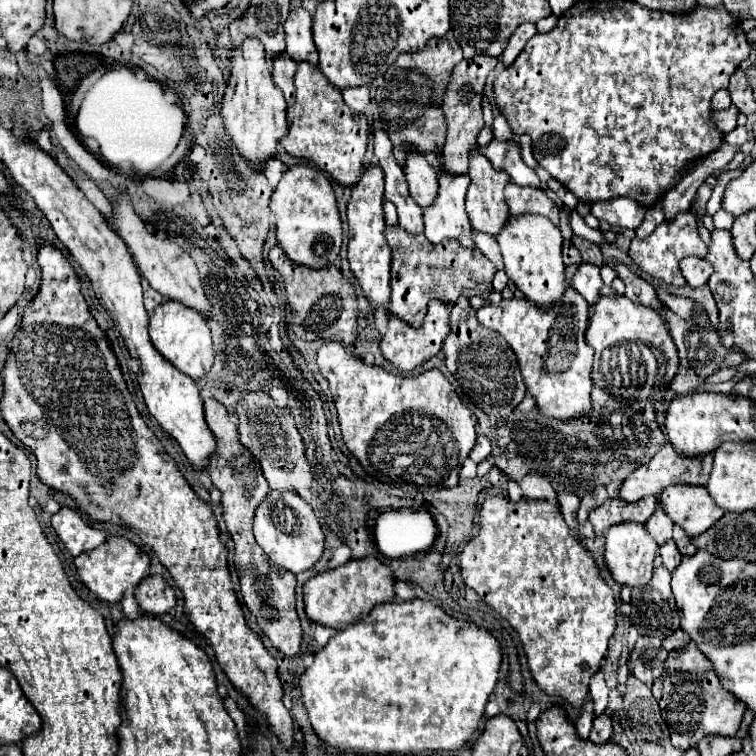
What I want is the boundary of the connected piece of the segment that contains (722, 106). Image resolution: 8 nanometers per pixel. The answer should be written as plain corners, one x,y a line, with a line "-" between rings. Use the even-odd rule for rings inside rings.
718,90
718,92
712,96
712,108
714,108
714,110
726,110
730,104
732,104
732,100
730,100
728,90

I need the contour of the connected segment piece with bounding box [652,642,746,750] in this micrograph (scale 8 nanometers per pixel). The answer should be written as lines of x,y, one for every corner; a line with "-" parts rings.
694,642
668,654
664,672
652,684
652,692
660,706
660,714
668,724
670,742
680,750
694,748
704,736
736,736
742,714
746,712
746,706
722,688
718,676
714,676
714,670
710,668
710,662
702,656
702,652
698,652

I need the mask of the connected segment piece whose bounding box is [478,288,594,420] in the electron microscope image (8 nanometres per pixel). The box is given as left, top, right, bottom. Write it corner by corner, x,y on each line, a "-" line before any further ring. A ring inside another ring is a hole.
570,288
570,292
566,294
566,300
562,300
562,304
554,308
554,312
538,312
538,308
534,308
534,304
530,304
530,300
526,298
502,300
500,304
484,304
478,310
478,322
484,328
498,332
510,344
510,348
514,350
518,358
518,366
520,366
520,374
526,384
526,392
534,396
536,406
542,414
546,414
548,418
556,418
556,420
584,418
590,414
592,410
592,402
590,402
590,390
592,390
590,370
592,368
590,364
592,364
594,350
584,342
584,332
588,326
588,304
582,300
582,296
578,296
578,292
572,292
-
572,308
574,308
574,318
568,318

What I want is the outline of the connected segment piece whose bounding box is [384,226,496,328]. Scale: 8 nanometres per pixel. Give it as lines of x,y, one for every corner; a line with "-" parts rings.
388,226
384,234
388,246
392,248
390,312
408,322
412,328
418,328
424,322
426,306
432,298
454,304
460,296
480,296
488,300
492,294
492,278
496,268
480,250
460,250
460,244
454,244
454,240
444,240
434,246
424,234
414,236
400,226

